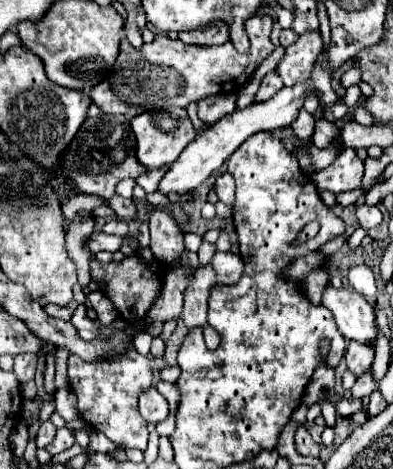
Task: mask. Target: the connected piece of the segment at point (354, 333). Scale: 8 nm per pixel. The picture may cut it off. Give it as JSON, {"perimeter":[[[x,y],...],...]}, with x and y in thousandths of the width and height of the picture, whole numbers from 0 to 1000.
{"perimeter":[[[840,603],[819,625],[819,650],[850,667],[860,701],[891,727],[957,731],[957,684],[947,650],[901,616],[850,616]]]}

